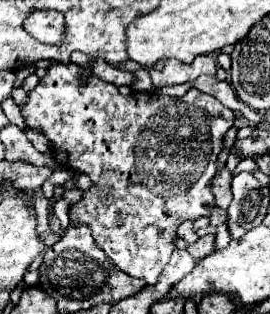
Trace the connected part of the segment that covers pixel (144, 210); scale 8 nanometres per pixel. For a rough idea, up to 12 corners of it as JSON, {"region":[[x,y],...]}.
{"region":[[50,65],[20,113],[88,173],[72,221],[154,285],[234,113]]}

